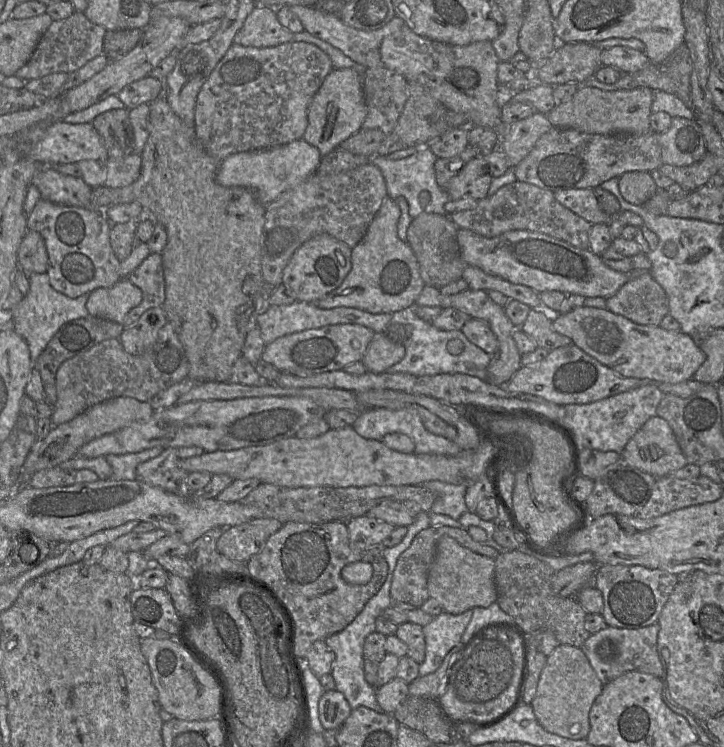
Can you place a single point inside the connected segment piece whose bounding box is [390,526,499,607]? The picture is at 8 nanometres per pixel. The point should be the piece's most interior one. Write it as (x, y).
(409, 580)

